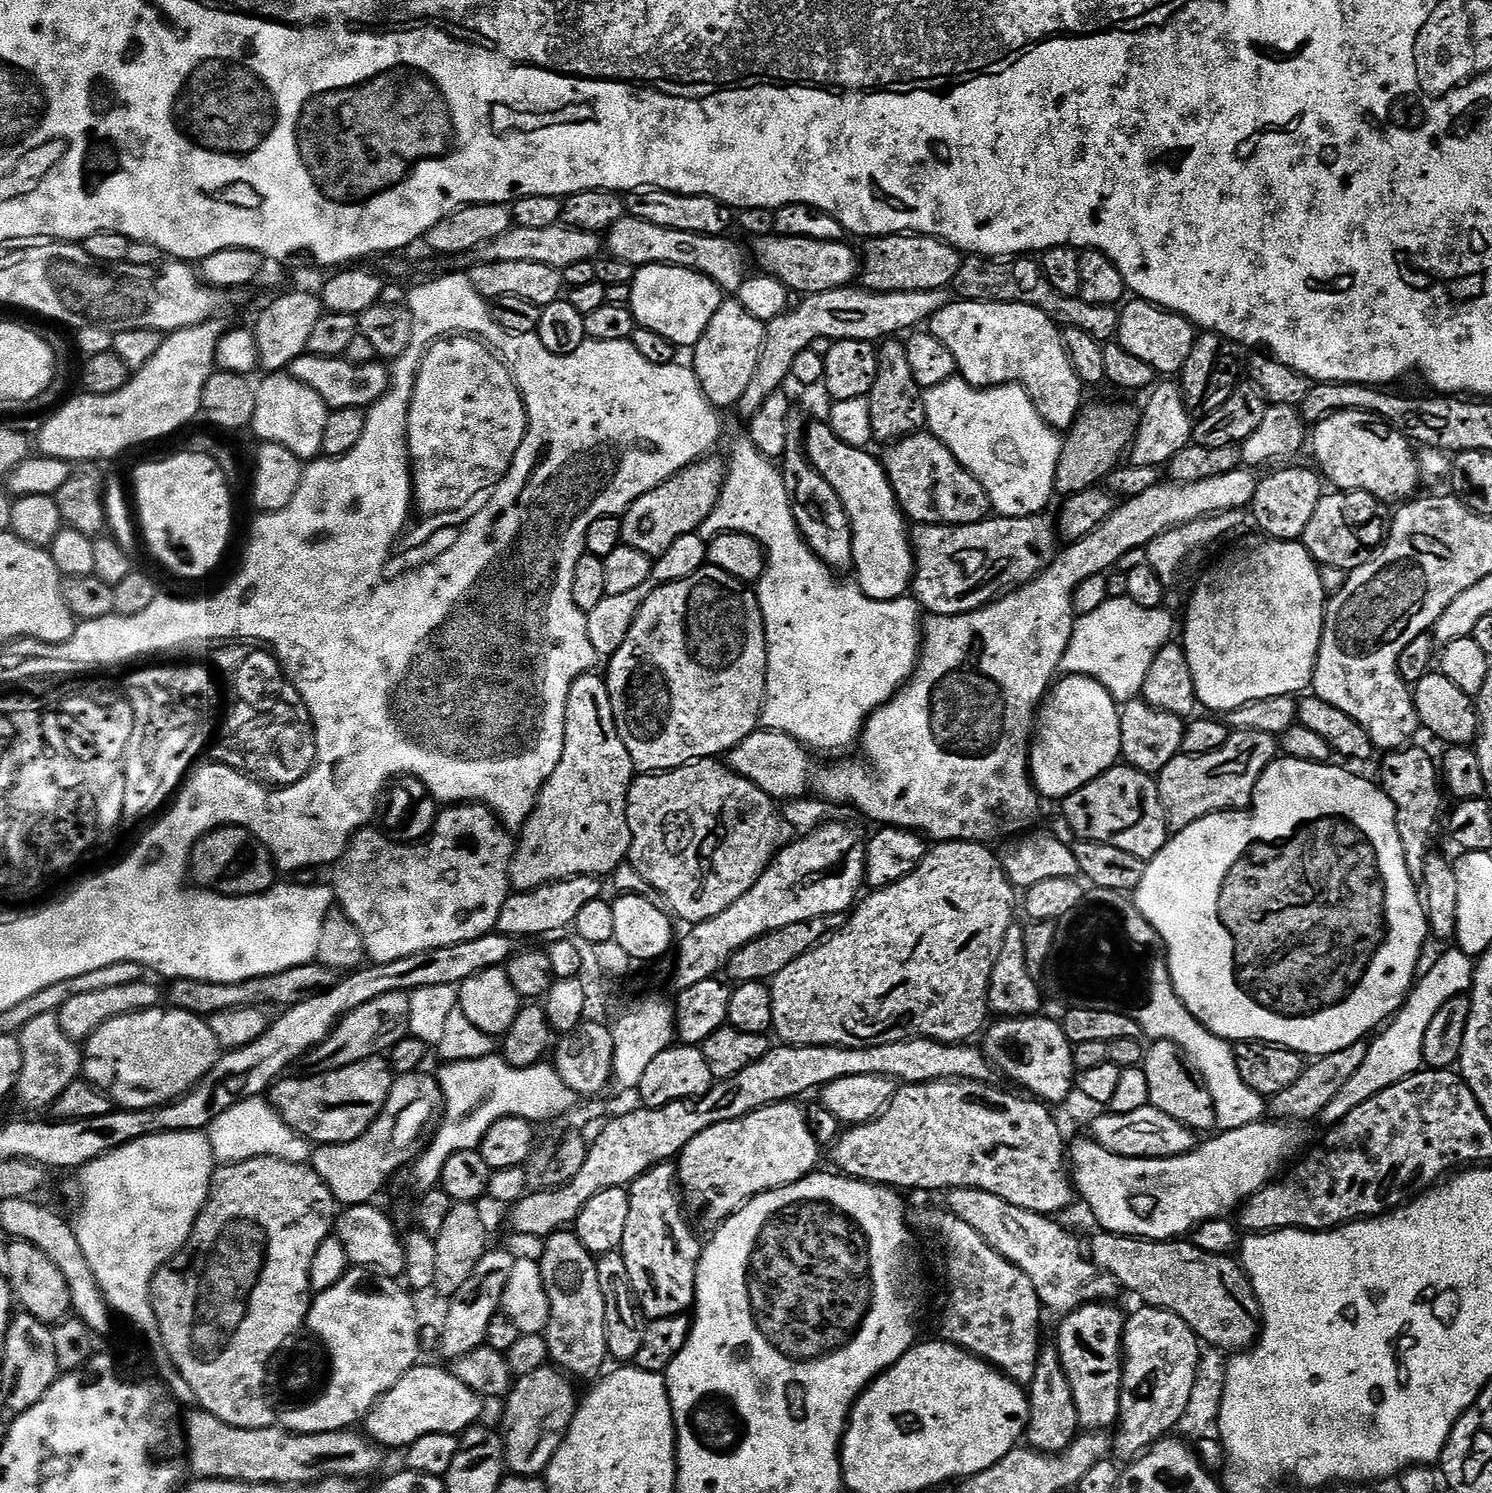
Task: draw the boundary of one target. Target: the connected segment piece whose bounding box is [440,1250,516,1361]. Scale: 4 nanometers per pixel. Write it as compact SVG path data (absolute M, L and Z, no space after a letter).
M505 1250L485 1252L478 1266L474 1266L474 1274L470 1274L470 1279L462 1285L462 1290L458 1290L458 1294L454 1294L447 1301L448 1313L444 1316L444 1329L440 1332L440 1352L448 1356L449 1361L470 1354L484 1344L490 1318L494 1318L501 1311L506 1282L510 1278L510 1270L514 1270L515 1261Z

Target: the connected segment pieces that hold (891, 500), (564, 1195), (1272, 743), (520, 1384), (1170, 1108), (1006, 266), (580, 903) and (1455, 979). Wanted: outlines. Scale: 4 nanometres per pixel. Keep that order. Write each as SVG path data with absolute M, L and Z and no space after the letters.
M828 422L807 425L806 451L808 461L816 467L818 474L822 474L822 478L826 478L826 482L830 482L830 486L834 486L834 494L842 498L842 506L852 523L851 567L856 568L854 580L860 591L875 600L897 600L900 596L909 595L912 577L916 574L916 558L912 555L910 524L896 501L896 495L890 486L883 463L877 457L875 460L863 447L842 442L842 438L836 436Z
M903 1040L902 1042L890 1042L886 1046L870 1046L869 1048L839 1048L838 1046L802 1046L801 1044L784 1044L783 1046L769 1047L761 1060L754 1062L750 1066L746 1066L746 1070L740 1070L738 1074L734 1074L725 1080L716 1080L712 1088L704 1096L700 1096L697 1100L679 1100L678 1102L670 1102L661 1108L646 1108L643 1106L636 1106L633 1112L624 1112L621 1116L616 1116L607 1125L606 1123L601 1127L600 1133L596 1135L588 1145L588 1153L586 1154L586 1162L583 1163L582 1170L579 1171L570 1182L559 1188L548 1188L541 1191L529 1191L527 1196L523 1196L519 1202L511 1205L510 1212L512 1212L512 1232L518 1234L530 1234L547 1238L553 1236L557 1230L567 1229L569 1226L575 1225L578 1214L582 1214L582 1206L586 1206L586 1202L590 1202L590 1198L594 1198L594 1194L602 1194L602 1190L610 1190L611 1188L628 1188L637 1180L642 1174L646 1174L646 1170L650 1170L655 1164L667 1164L675 1161L680 1153L684 1151L691 1140L698 1138L698 1134L702 1134L702 1130L710 1130L710 1126L714 1126L718 1122L730 1122L742 1118L746 1114L756 1112L759 1108L765 1108L771 1104L783 1104L785 1102L795 1101L796 1096L804 1096L807 1092L815 1093L817 1090L824 1088L830 1082L834 1082L838 1078L854 1078L862 1074L870 1074L871 1076L884 1076L886 1079L899 1082L900 1084L921 1084L922 1082L930 1082L931 1080L979 1080L981 1082L987 1081L988 1070L990 1071L990 1063L987 1056L979 1047L971 1048L973 1045L968 1042L961 1042L959 1044L946 1044L942 1040Z
M1233 731L1218 750L1201 756L1175 756L1158 774L1160 797L1164 813L1168 819L1168 827L1173 833L1180 832L1186 826L1198 822L1204 816L1212 816L1216 812L1229 810L1244 810L1251 805L1252 795L1258 786L1265 770L1272 765L1278 756L1277 737L1261 732L1237 732Z
M545 1366L513 1383L504 1404L502 1441L506 1468L513 1476L543 1477L568 1432L578 1407L573 1381L561 1369Z
M1157 1040L1151 1047L1142 1061L1146 1081L1149 1083L1149 1105L1162 1110L1162 1114L1170 1114L1170 1118L1182 1122L1197 1134L1211 1133L1216 1128L1214 1098L1196 1065L1173 1041Z
M968 254L961 259L958 274L954 274L950 285L960 300L973 300L987 304L1029 304L1042 310L1061 329L1073 328L1090 334L1090 338L1101 342L1116 340L1120 325L1120 313L1111 304L1091 304L1079 296L1058 294L1054 286L1044 277L1044 269L1032 258L993 258Z
M575 876L573 880L555 880L552 884L543 884L529 892L513 891L498 914L495 931L523 938L523 936L544 936L547 932L560 934L563 928L571 929L576 923L578 913L584 907L605 895L601 877Z
M1452 946L1449 952L1442 953L1429 966L1428 973L1425 976L1423 973L1413 983L1412 990L1405 996L1399 1012L1391 1017L1387 1027L1375 1037L1377 1040L1368 1044L1368 1053L1362 1066L1351 1075L1342 1090L1334 1096L1334 1100L1327 1103L1318 1117L1319 1123L1324 1123L1324 1126L1338 1123L1342 1118L1346 1118L1346 1114L1350 1114L1350 1110L1354 1110L1354 1106L1362 1106L1362 1102L1374 1098L1374 1094L1421 1071L1425 1067L1422 1042L1426 1038L1430 1021L1434 1018L1434 1014L1438 1014L1438 1010L1442 1010L1442 1006L1446 1006L1446 1002L1450 1002L1450 998L1471 993L1475 973L1476 965L1473 957L1467 956L1462 949Z

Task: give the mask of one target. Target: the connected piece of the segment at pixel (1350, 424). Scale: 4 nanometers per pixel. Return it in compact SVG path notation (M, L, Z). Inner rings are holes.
M1334 412L1320 421L1310 432L1310 448L1316 455L1315 467L1322 473L1323 479L1333 489L1349 494L1369 492L1380 500L1396 500L1407 502L1417 495L1416 487L1421 487L1420 461L1414 451L1413 441L1403 436L1397 428L1389 427L1379 416L1371 412Z

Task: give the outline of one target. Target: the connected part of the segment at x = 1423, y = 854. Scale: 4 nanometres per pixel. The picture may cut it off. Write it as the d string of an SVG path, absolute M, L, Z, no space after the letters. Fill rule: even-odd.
M1410 746L1407 748L1399 749L1399 750L1392 750L1389 751L1385 756L1387 756L1383 762L1382 762L1382 778L1380 778L1382 787L1384 789L1384 792L1387 794L1387 796L1390 798L1392 805L1395 807L1395 824L1398 826L1398 834L1399 834L1399 840L1402 842L1402 848L1403 848L1403 856L1406 858L1406 866L1407 866L1407 872L1410 874L1410 878L1412 881L1415 882L1415 884L1421 885L1425 878L1425 861L1428 858L1428 855L1430 853L1430 847L1428 847L1428 842L1430 840L1430 830L1435 826L1436 820L1438 818L1438 810L1440 808L1440 792L1442 796L1442 788L1440 785L1440 772L1438 769L1438 764L1430 758L1429 754L1420 749L1416 748L1417 746Z

